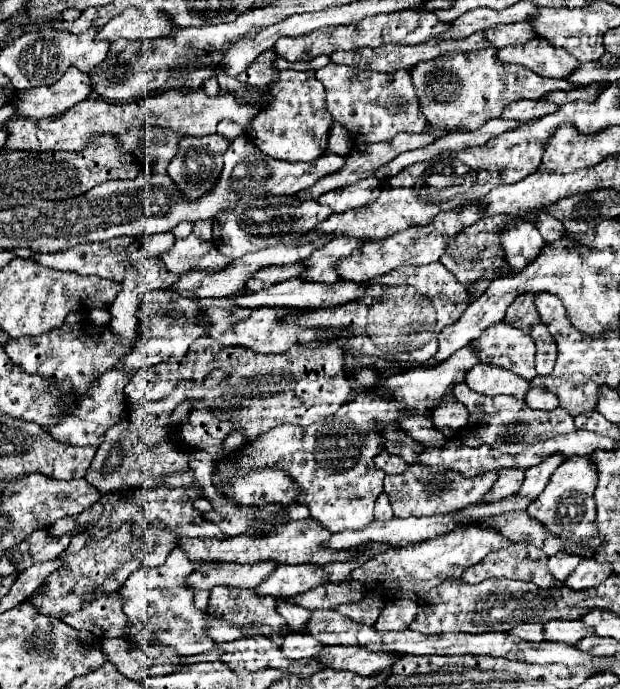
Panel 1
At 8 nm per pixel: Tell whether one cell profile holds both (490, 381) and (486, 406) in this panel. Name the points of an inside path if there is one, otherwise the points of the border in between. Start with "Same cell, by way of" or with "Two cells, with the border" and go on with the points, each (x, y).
Two cells, with the border (462, 378), (465, 380), (465, 383), (478, 394), (491, 397), (496, 397), (497, 395), (512, 395), (515, 396), (517, 399), (525, 400)

